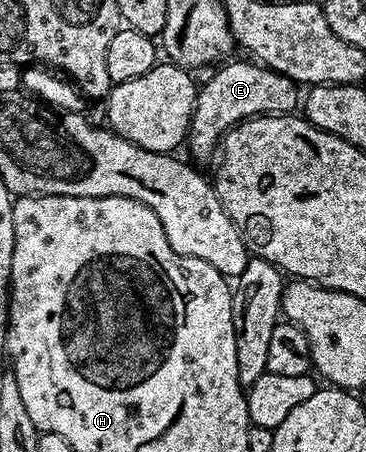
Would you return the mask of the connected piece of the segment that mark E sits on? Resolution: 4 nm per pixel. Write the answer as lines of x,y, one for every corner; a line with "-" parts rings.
255,61
232,62
225,62
219,69
213,70
213,75
196,92
196,107
192,111
192,126
188,128
186,140
187,146
192,146
193,160
208,159
211,155
213,158
224,132
236,124
258,115
286,115
295,112
301,102
301,92
296,92
299,91
298,85
290,77
271,71

